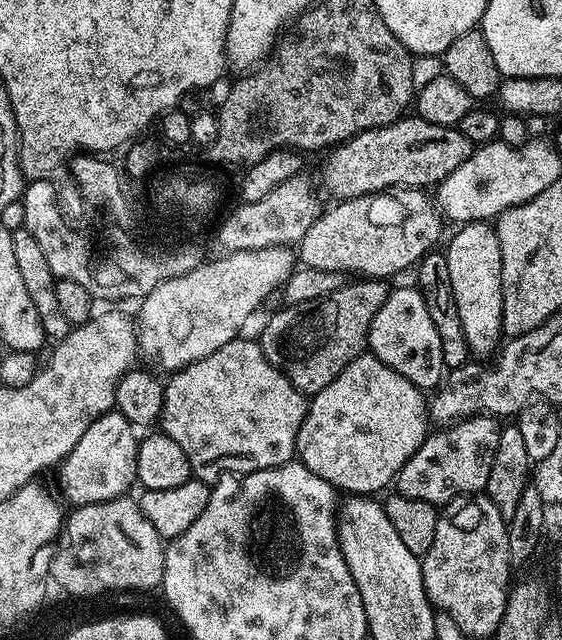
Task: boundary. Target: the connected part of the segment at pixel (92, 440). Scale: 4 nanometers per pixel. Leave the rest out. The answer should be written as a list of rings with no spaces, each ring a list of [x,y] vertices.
[[[117,411],[101,415],[96,421],[89,423],[85,435],[77,439],[77,447],[73,447],[73,451],[69,451],[69,455],[58,466],[58,492],[62,500],[72,501],[70,504],[78,507],[128,496],[132,492],[131,484],[134,486],[137,481],[140,438],[135,437],[135,433],[136,426],[131,425],[129,419],[125,419],[125,415]]]

